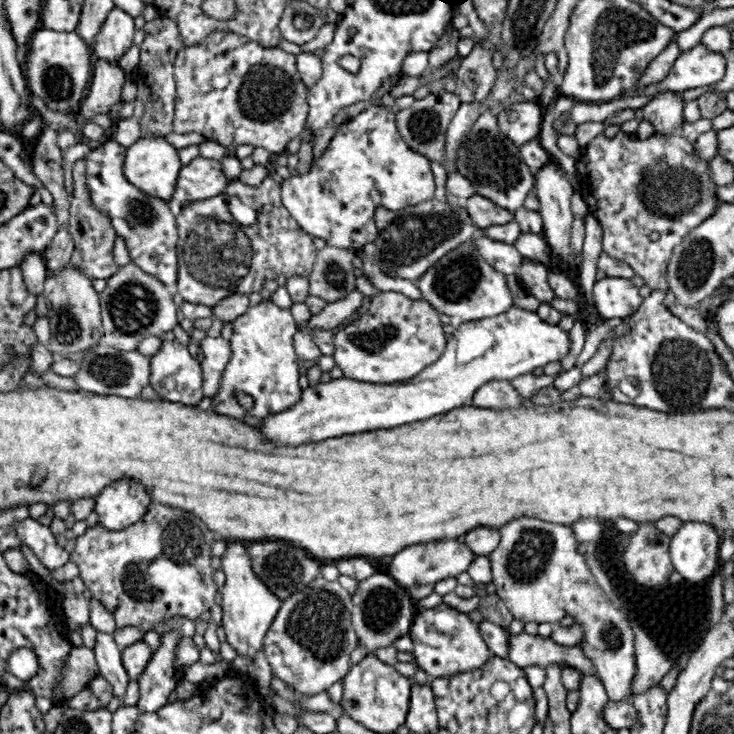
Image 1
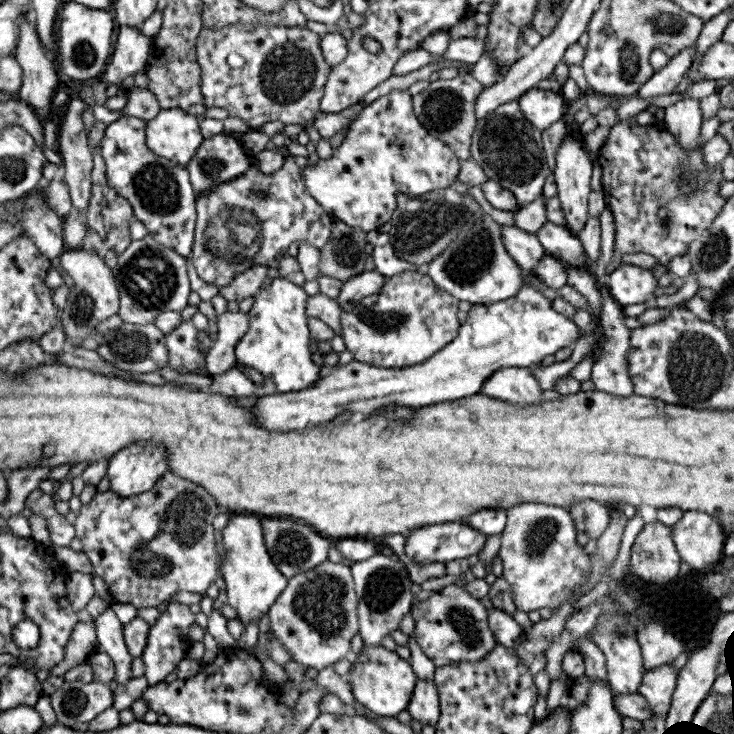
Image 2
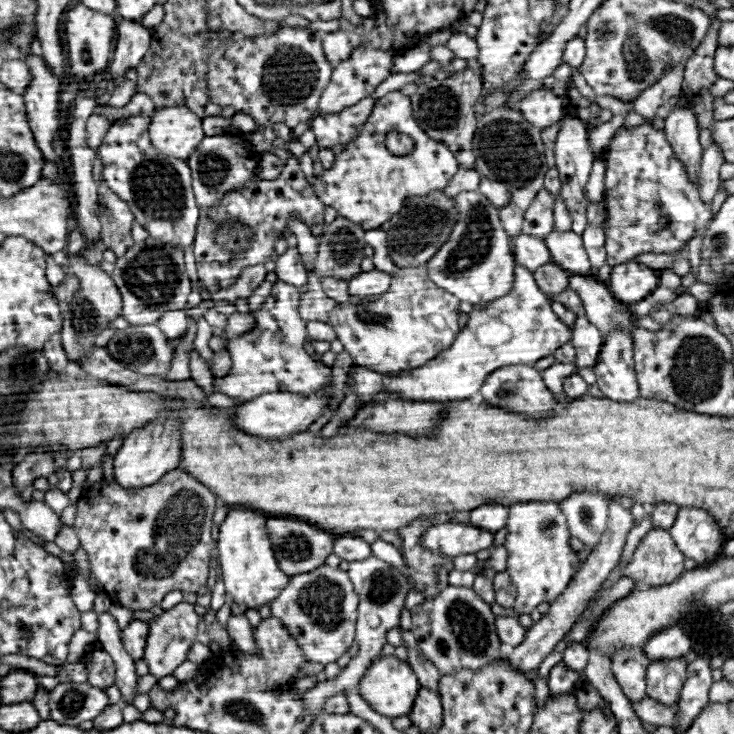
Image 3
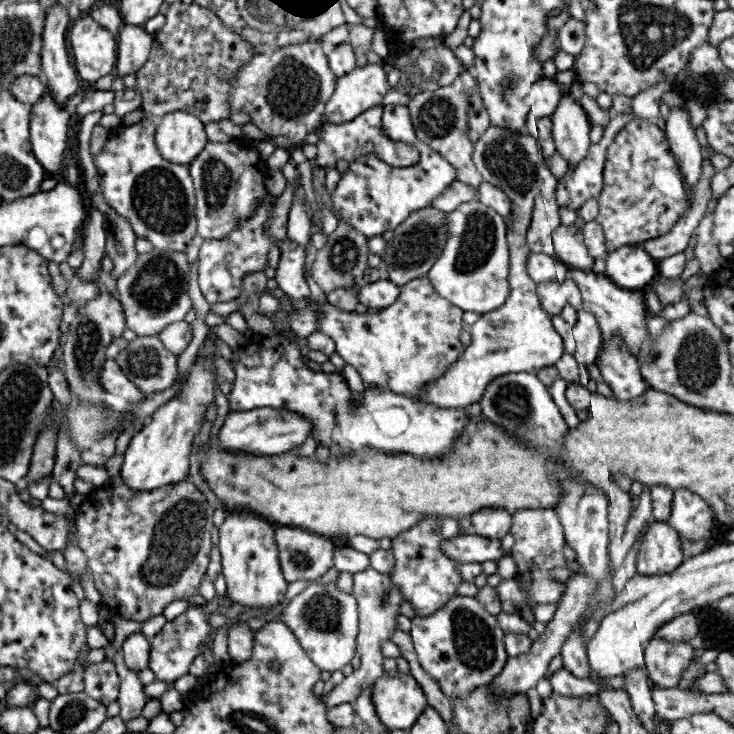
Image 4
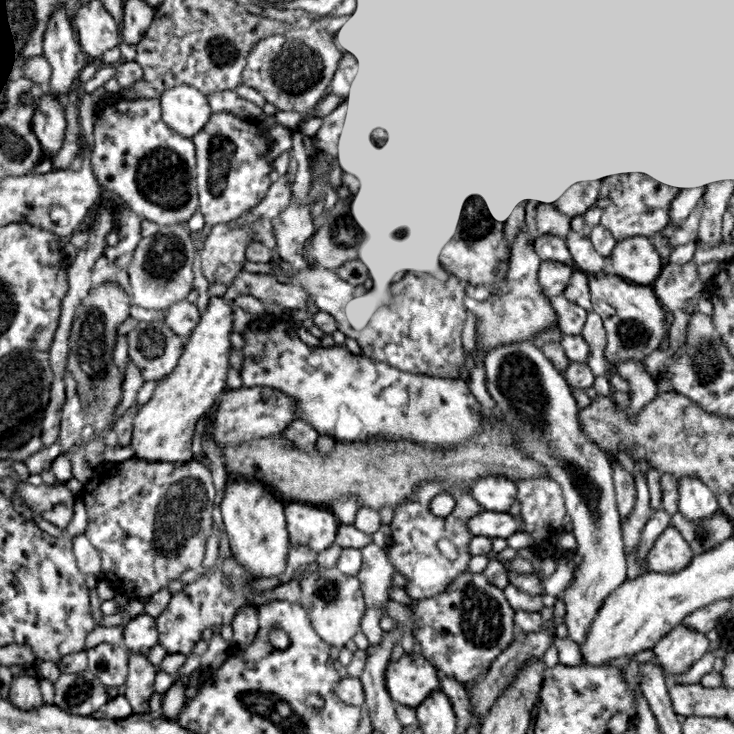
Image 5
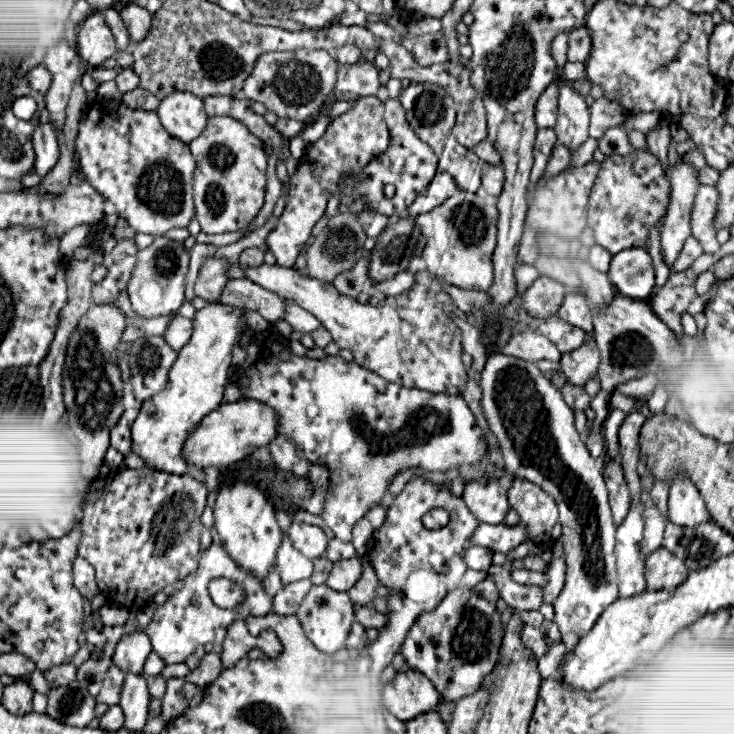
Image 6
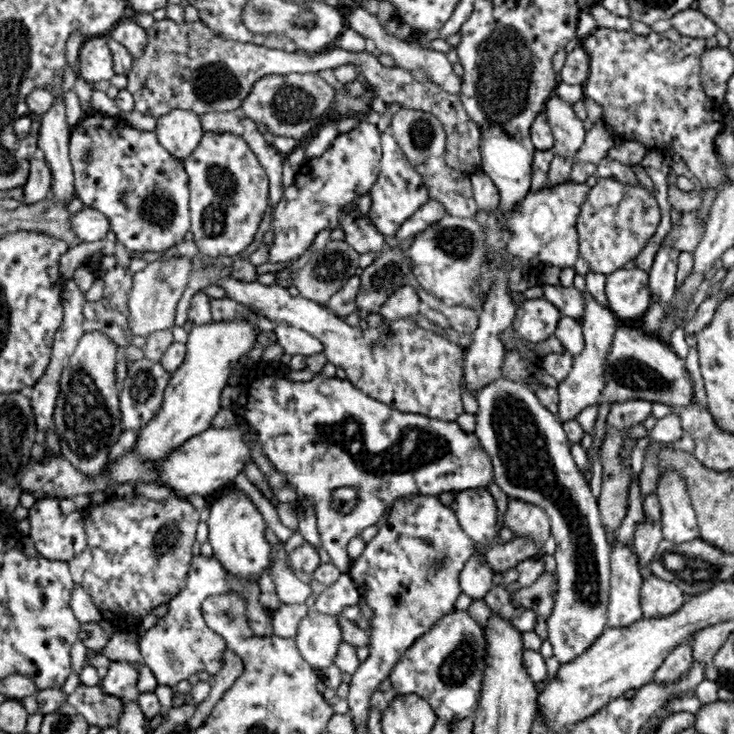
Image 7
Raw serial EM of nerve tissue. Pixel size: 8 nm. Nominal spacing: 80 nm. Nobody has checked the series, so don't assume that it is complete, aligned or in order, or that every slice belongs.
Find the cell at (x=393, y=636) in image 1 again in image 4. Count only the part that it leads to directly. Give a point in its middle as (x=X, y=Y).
(x=378, y=600)

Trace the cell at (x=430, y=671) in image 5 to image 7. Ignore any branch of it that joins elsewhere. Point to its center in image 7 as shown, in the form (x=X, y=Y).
(x=408, y=719)

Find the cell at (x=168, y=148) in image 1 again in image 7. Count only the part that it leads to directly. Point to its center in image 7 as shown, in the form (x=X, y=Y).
(x=178, y=132)

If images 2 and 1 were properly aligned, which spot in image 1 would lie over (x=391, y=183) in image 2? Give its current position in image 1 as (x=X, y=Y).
(x=374, y=201)

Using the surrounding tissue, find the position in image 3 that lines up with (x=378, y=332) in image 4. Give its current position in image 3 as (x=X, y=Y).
(x=376, y=321)

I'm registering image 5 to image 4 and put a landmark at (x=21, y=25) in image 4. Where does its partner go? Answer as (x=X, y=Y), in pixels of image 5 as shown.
(x=22, y=4)

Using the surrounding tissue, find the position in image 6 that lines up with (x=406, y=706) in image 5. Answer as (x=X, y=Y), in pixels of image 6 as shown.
(x=398, y=719)

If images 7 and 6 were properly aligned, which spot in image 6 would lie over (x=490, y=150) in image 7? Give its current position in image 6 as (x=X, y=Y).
(x=496, y=128)

